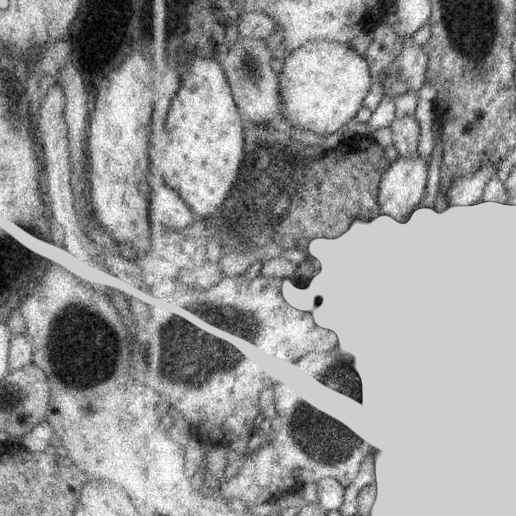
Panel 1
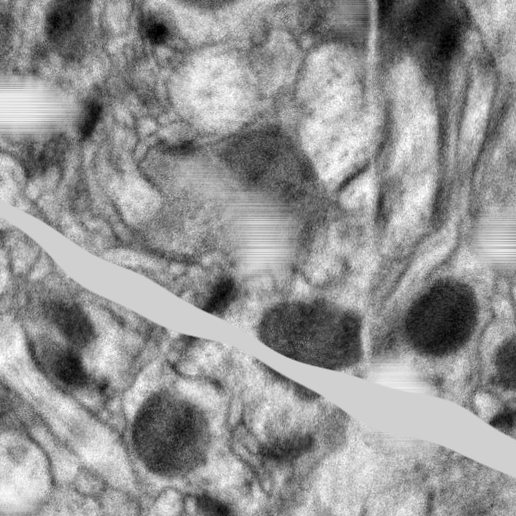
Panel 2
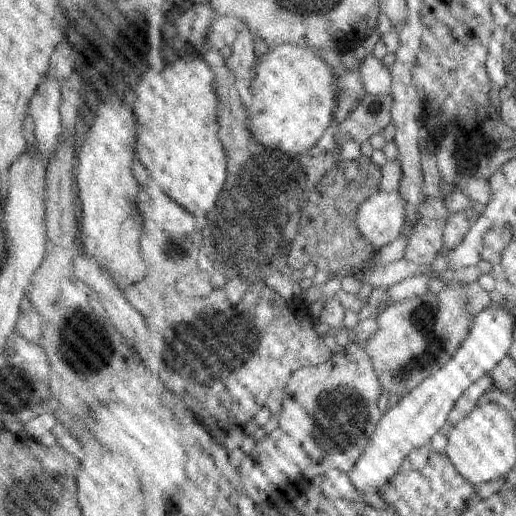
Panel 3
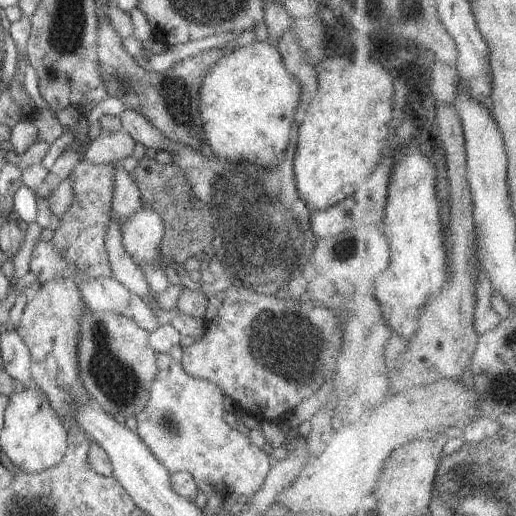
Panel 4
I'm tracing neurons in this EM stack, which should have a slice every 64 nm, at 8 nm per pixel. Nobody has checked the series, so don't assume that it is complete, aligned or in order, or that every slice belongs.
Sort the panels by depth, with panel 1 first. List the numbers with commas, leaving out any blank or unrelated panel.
1, 2, 3, 4

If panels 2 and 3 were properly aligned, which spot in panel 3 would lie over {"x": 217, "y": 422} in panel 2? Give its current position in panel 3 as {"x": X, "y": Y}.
{"x": 289, "y": 405}

